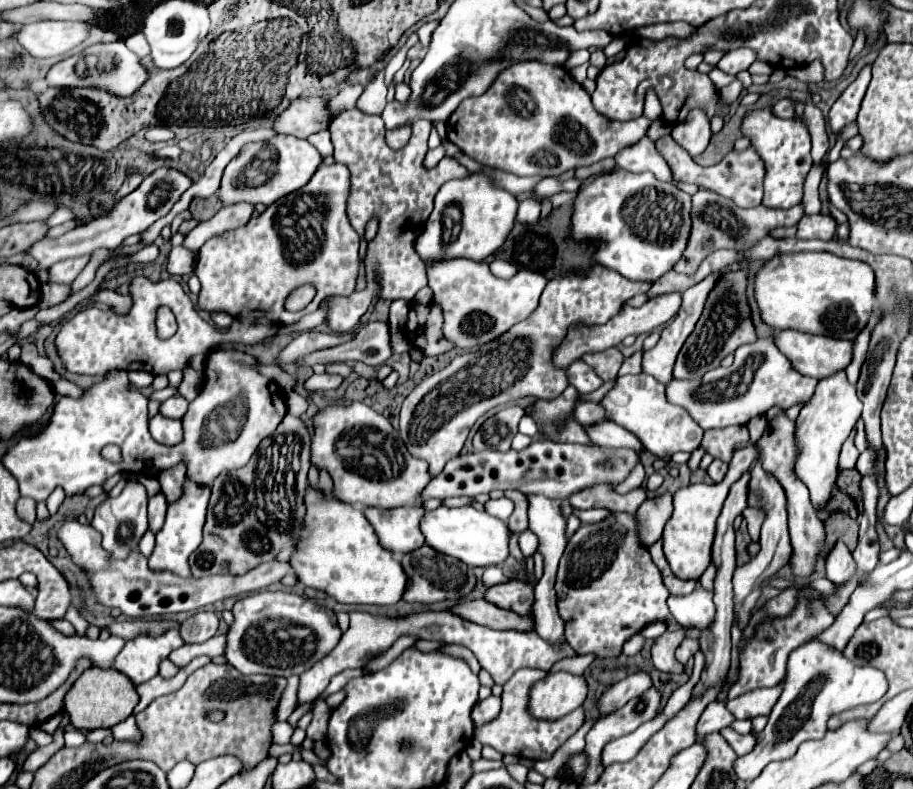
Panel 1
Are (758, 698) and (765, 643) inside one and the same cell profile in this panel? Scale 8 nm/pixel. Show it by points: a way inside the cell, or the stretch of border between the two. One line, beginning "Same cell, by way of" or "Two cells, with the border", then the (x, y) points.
Two cells, with the border (728, 700), (736, 699), (743, 695), (743, 693), (753, 689), (774, 687), (781, 681), (784, 681)

